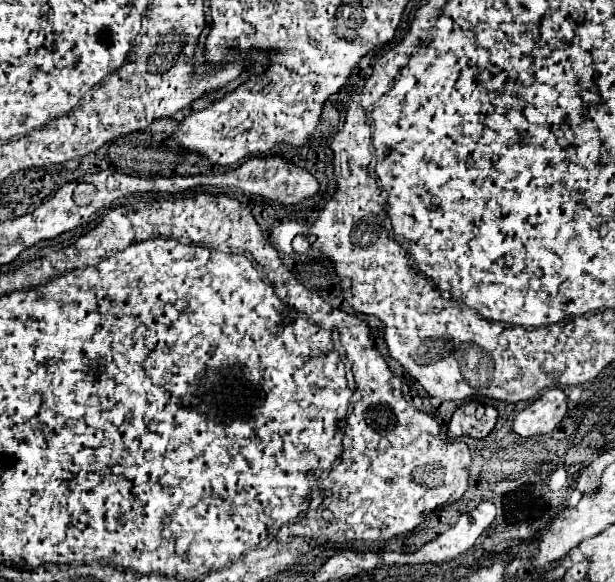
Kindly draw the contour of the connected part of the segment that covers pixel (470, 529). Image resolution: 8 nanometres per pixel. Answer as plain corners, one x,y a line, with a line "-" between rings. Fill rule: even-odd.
482,502
468,514
462,514
460,520
448,528
444,534
436,536
432,542
424,544
420,550
412,554
400,554
400,566
404,564
440,564
456,558
466,552
476,538
490,526
496,516
496,508
492,502

